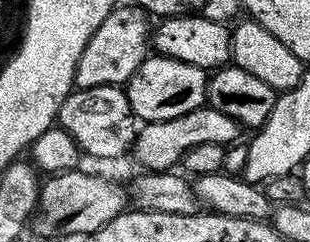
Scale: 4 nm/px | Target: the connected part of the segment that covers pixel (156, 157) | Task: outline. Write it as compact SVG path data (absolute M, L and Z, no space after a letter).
M203 105L197 107L196 109L192 109L192 113L184 113L184 117L172 117L172 121L160 121L159 123L142 123L141 126L137 128L136 134L134 136L132 155L135 155L135 157L143 163L144 166L142 167L145 168L147 172L169 172L171 169L177 168L182 156L185 155L186 152L191 151L191 149L193 149L193 147L195 147L196 145L220 145L221 147L225 148L227 145L237 144L240 139L240 137L238 137L238 134L243 134L243 131L244 128L242 124L238 123L232 117L228 117L227 115L225 115L225 113L223 113L220 108Z

